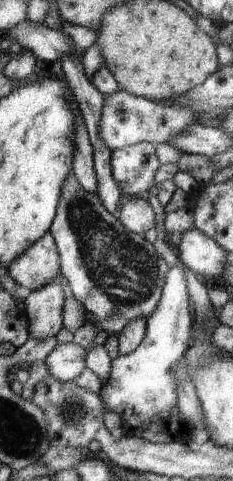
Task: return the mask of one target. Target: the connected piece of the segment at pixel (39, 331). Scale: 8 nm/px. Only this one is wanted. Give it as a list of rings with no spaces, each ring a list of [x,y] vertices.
[[[58,275],[48,285],[26,292],[24,296],[24,313],[28,318],[29,336],[36,339],[56,337],[62,329],[62,276]]]

